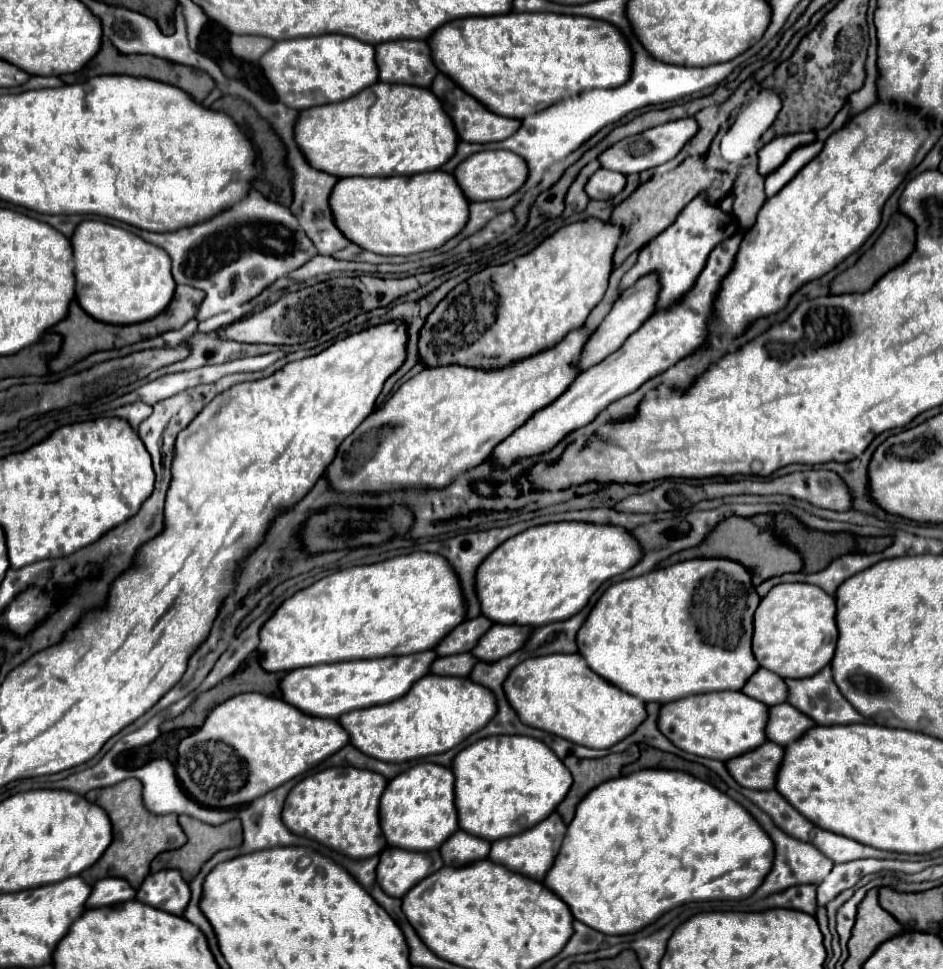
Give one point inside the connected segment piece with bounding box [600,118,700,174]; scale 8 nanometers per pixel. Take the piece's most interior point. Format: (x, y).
(659, 145)

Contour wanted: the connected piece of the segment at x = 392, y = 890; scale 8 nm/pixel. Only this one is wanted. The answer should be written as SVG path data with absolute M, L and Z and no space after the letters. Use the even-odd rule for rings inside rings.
M386 848L380 854L376 880L388 896L402 898L412 886L442 866L444 862L438 850L410 852L402 848Z

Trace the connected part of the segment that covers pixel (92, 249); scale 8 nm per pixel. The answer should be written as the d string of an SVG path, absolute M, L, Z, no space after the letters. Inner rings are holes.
M84 220L70 240L76 262L76 298L92 318L110 324L146 322L166 310L174 298L172 260L160 246L102 220Z

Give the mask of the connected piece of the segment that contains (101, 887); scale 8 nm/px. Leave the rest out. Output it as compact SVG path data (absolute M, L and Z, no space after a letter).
M104 878L92 886L92 894L86 900L86 908L102 908L126 900L134 900L136 890L124 878Z

